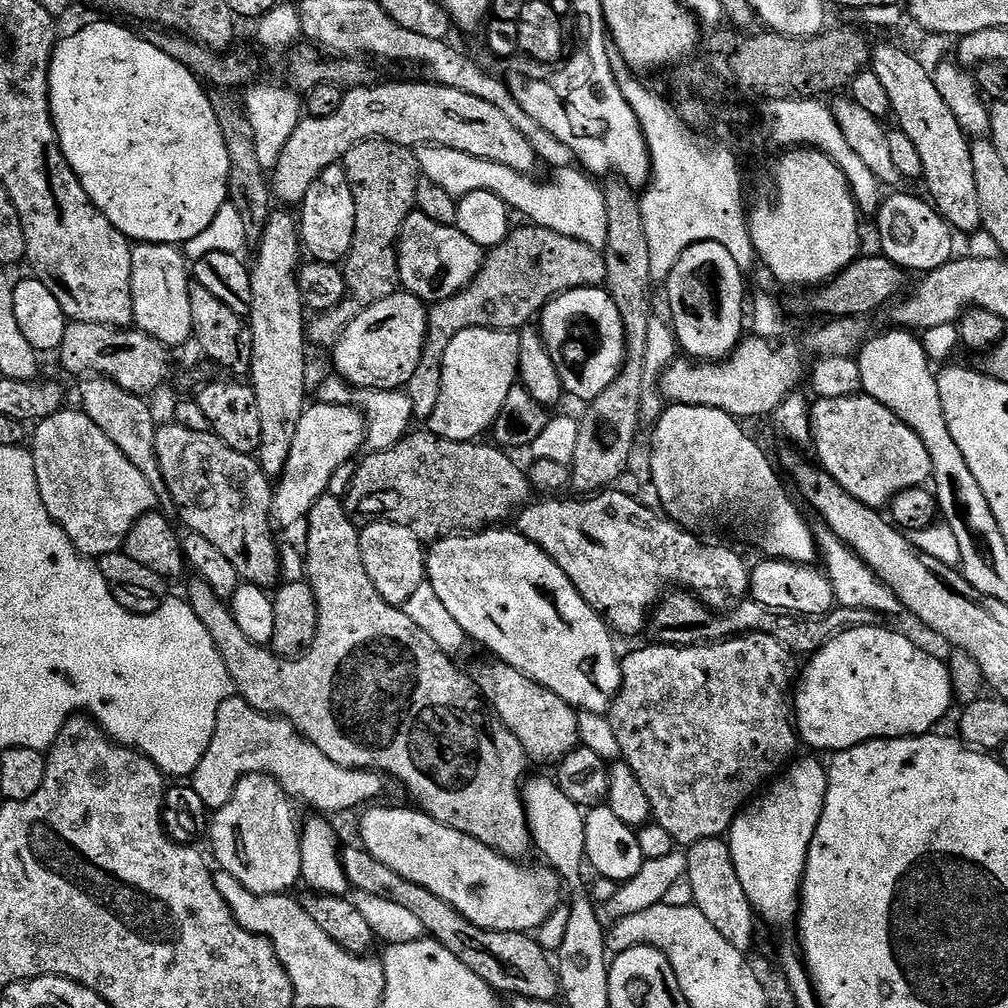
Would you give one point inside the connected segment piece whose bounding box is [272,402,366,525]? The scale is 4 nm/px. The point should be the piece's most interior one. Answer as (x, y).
(329, 434)

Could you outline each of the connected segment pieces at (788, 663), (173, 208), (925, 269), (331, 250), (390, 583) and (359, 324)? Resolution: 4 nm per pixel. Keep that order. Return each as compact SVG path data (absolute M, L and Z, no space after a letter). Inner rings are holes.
M747 632L744 636L725 638L710 644L674 644L653 643L653 648L640 648L626 655L620 662L620 692L606 713L614 735L618 738L623 763L634 770L634 778L642 785L646 798L650 798L652 820L671 834L680 846L691 846L703 840L718 840L732 827L733 820L741 810L797 755L798 733L794 727L794 704L790 693L798 676L797 657L788 651L788 647L778 638L761 632Z
M88 24L77 30L73 36L59 41L52 51L52 60L48 63L48 101L52 107L52 121L58 134L58 142L66 162L74 170L78 182L86 190L90 202L110 218L123 236L129 241L142 244L171 244L182 246L190 238L198 238L210 222L214 222L214 214L222 210L228 199L228 175L230 174L230 154L226 154L226 142L222 138L222 130L218 126L218 118L214 114L212 97L206 91L205 85L196 79L196 75L186 66L174 62L170 54L162 54L158 46L146 42L143 35L131 32L120 24Z
M894 194L890 197L887 195L881 201L876 222L878 222L881 253L905 271L918 270L920 274L927 274L948 264L955 255L954 230L941 218L939 212L929 201L924 202L912 194Z
M339 163L322 170L322 174L314 178L314 186L306 190L306 198L298 208L303 251L307 255L309 252L313 261L339 265L350 254L350 246L354 242L355 221L354 194L346 170Z
M390 522L363 525L360 528L360 545L366 574L370 574L374 590L382 594L387 604L404 605L406 598L410 598L414 590L418 590L418 586L426 583L425 545L410 530L406 530L406 526Z
M403 290L396 291L390 298L382 298L382 302L361 308L331 349L330 364L335 375L356 390L403 389L414 370L418 370L418 358L422 358L422 346L428 333L428 309L429 305L423 300Z

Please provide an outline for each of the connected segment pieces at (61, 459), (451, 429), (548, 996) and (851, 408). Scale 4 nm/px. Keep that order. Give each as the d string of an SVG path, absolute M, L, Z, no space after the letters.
M61 410L50 418L39 421L35 425L36 433L30 436L30 451L34 458L34 474L38 478L38 490L42 494L42 502L54 518L58 526L70 538L72 545L80 551L80 555L89 558L99 558L119 552L124 547L124 540L130 534L130 530L140 518L147 512L157 507L158 497L146 482L146 474L90 422L90 418L82 410L68 412Z
M471 328L462 330L446 346L443 359L442 382L438 396L437 409L426 421L427 429L440 438L450 441L477 441L487 429L495 425L498 414L506 402L510 390L516 386L519 377L518 351L521 340L517 331L496 331L493 328Z
M362 846L356 848L345 847L340 854L340 861L344 867L344 873L349 885L355 891L374 894L374 898L386 898L386 902L395 902L397 906L403 906L405 910L411 910L420 919L425 933L431 939L438 941L458 962L470 966L482 982L486 982L495 988L497 993L512 992L516 996L529 996L532 1000L555 1001L561 995L559 974L557 965L544 953L544 948L527 932L495 932L474 926L454 906L442 902L438 894L430 894L418 882L410 882L402 878L390 866L382 866L374 854L370 854Z
M863 394L817 399L811 405L810 417L819 467L866 507L887 509L898 494L931 481L932 463L922 438L882 402Z

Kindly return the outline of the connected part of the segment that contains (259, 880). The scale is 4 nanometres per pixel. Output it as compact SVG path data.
M250 774L234 786L230 802L215 809L210 820L210 841L219 871L230 874L259 896L283 896L301 883L302 850L298 820L292 817L293 801L272 776Z

